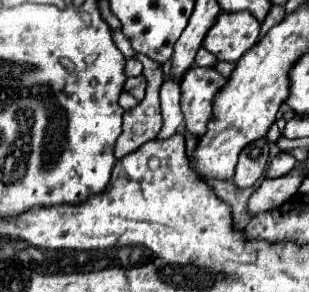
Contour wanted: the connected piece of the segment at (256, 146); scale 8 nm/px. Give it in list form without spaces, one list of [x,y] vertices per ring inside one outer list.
[[[256,140],[252,144],[248,144],[242,152],[240,152],[240,160],[236,166],[236,174],[234,174],[234,184],[238,188],[248,188],[252,184],[256,184],[256,180],[266,172],[266,164],[268,164],[268,140]]]

